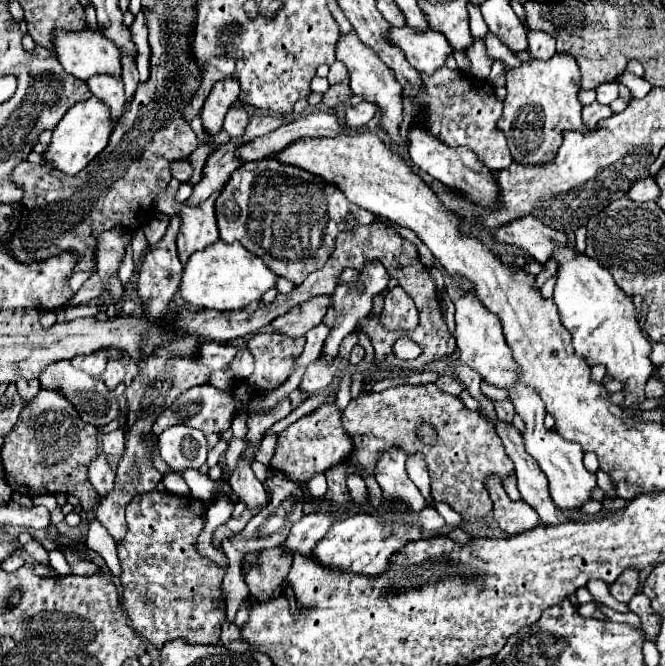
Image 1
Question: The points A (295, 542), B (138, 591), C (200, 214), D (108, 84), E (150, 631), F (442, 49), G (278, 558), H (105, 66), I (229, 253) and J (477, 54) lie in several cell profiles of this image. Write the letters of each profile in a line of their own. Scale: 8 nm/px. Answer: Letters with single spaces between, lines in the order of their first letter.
A
B E
C
D
F
G
H
I
J

